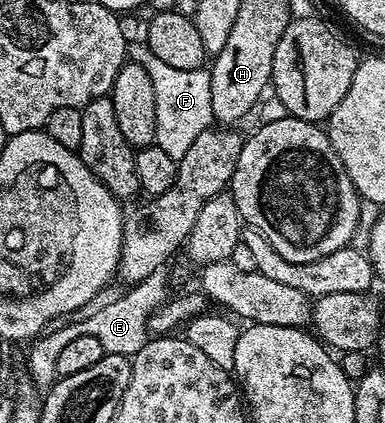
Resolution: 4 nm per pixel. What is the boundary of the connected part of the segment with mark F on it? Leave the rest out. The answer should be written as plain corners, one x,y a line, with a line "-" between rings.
145,43
132,44
129,57
145,67
145,71
149,71
149,79
153,83
153,95
157,99
157,135
154,145
173,155
173,159
179,162
185,151
193,147
193,139
197,139
201,131
212,128
213,95
210,80
206,76
197,75
196,71
177,71
169,67
169,63
157,59
157,55
153,55
153,51

